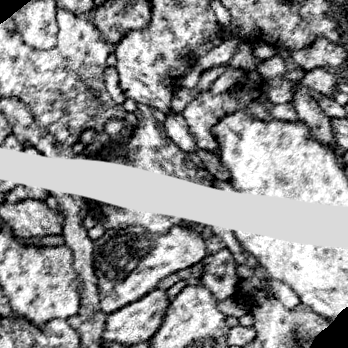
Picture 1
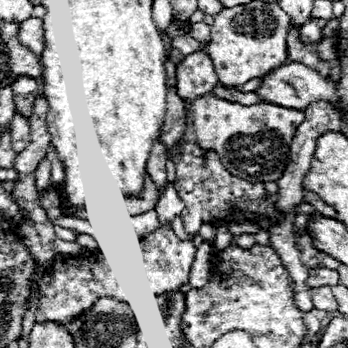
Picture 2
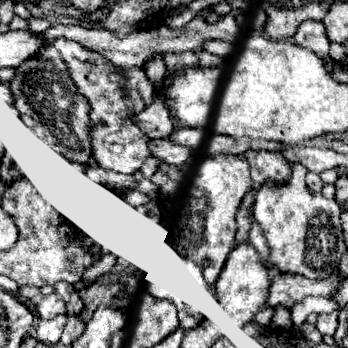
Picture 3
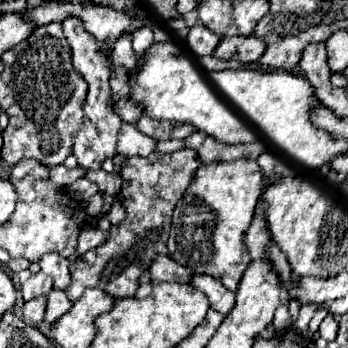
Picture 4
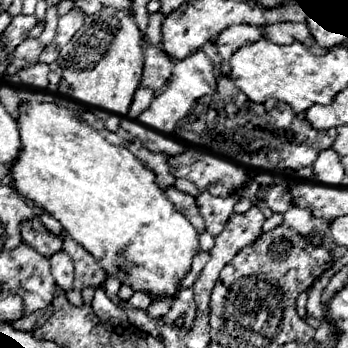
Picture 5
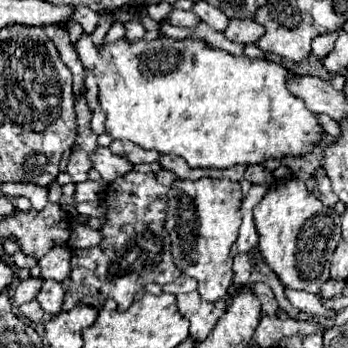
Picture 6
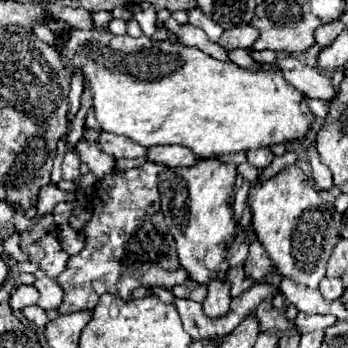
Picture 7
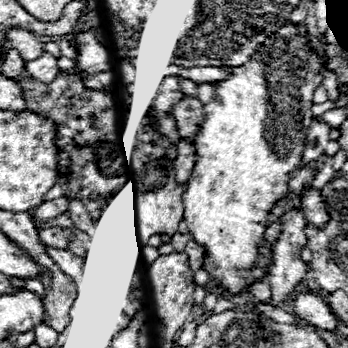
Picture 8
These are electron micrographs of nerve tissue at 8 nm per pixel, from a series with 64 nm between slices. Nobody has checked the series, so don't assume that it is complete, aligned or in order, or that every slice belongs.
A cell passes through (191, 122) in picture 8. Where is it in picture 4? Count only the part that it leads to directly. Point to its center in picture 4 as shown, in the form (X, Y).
(163, 131)

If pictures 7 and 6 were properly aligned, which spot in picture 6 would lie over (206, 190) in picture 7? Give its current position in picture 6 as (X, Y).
(207, 199)

